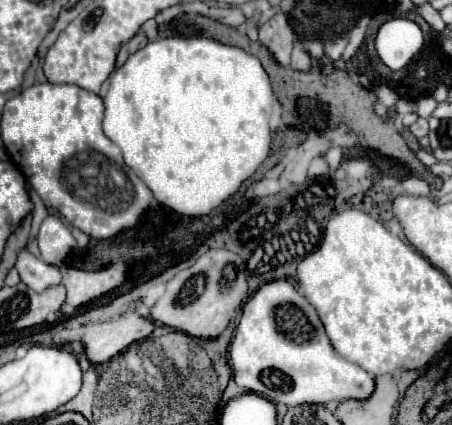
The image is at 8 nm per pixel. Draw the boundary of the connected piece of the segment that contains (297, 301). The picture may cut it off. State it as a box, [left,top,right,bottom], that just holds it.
[229,279,375,407]

